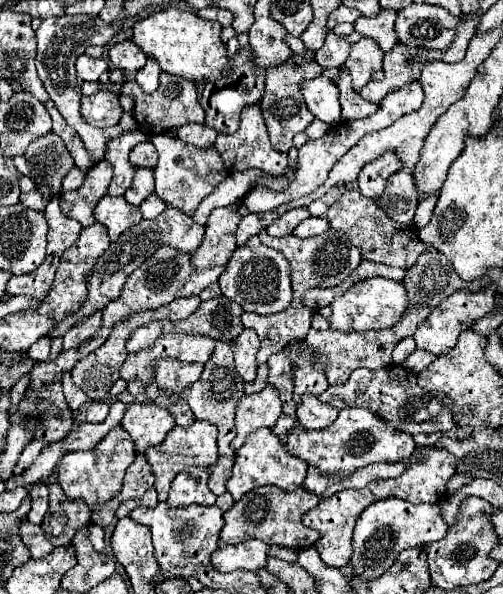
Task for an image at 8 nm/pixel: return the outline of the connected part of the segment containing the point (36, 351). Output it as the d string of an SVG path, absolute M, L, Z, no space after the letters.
M41 337L37 343L33 343L33 347L29 349L29 357L35 359L35 361L43 361L47 355L49 355L49 349L51 349L51 341L49 337Z

